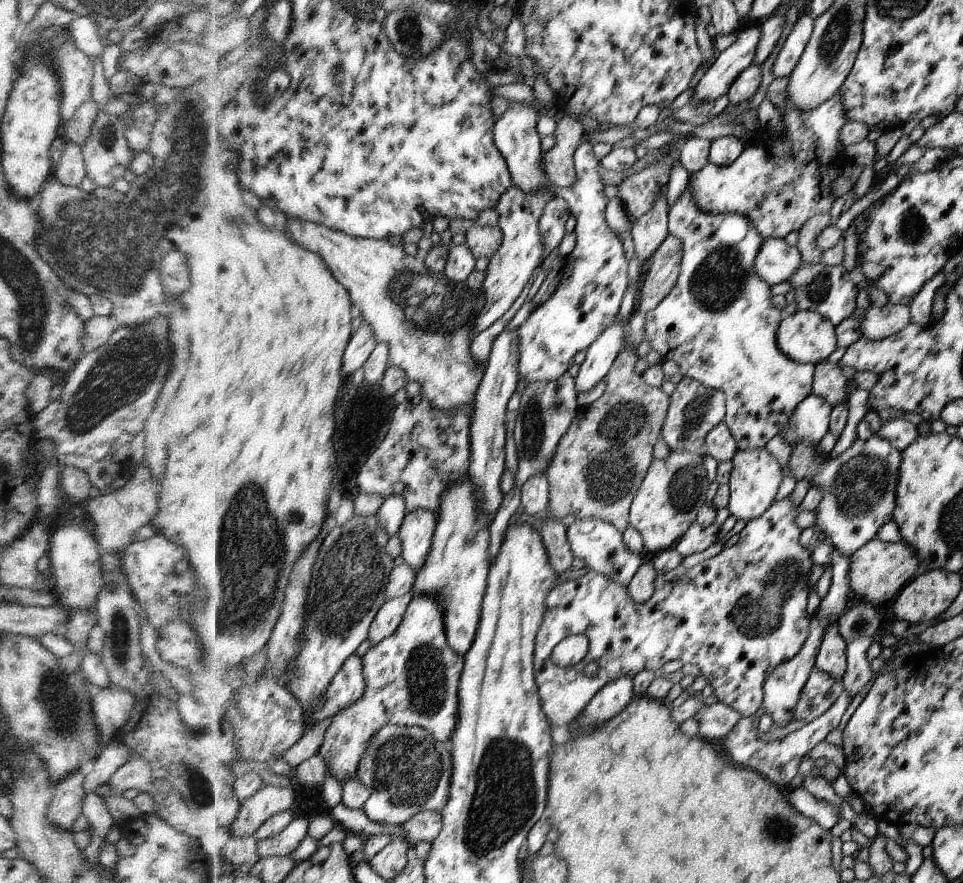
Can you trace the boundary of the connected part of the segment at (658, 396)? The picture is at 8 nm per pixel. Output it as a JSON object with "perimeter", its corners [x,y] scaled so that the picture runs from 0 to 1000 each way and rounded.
{"perimeter":[[[646,394],[646,398],[642,401],[640,408],[638,408],[633,420],[627,426],[626,431],[629,435],[627,446],[625,446],[621,453],[615,455],[615,458],[600,461],[599,469],[596,471],[590,489],[584,494],[575,521],[570,530],[568,541],[570,547],[570,566],[569,582],[567,582],[567,584],[584,591],[588,598],[594,596],[595,591],[615,586],[627,588],[629,592],[636,592],[638,597],[644,599],[646,602],[649,601],[650,598],[653,597],[653,578],[656,575],[658,564],[661,563],[666,547],[670,545],[674,529],[678,527],[678,508],[681,501],[686,497],[686,488],[690,486],[691,475],[694,472],[694,458],[696,458],[696,455],[694,455],[694,448],[687,444],[685,438],[677,439],[677,437],[671,434],[670,424],[660,424],[660,421],[658,421],[658,414],[660,414],[660,408],[663,408],[663,403],[660,403],[658,399],[654,399],[654,396],[658,395],[659,394]]]}

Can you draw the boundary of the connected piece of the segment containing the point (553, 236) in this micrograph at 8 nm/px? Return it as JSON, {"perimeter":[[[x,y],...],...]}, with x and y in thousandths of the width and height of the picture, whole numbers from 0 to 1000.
{"perimeter":[[[573,224],[565,233],[563,245],[559,249],[559,258],[561,258],[561,267],[563,267],[563,276],[565,276],[565,288],[563,294],[567,292],[577,279],[580,279],[587,267],[587,255],[592,247],[590,231],[583,224]]]}

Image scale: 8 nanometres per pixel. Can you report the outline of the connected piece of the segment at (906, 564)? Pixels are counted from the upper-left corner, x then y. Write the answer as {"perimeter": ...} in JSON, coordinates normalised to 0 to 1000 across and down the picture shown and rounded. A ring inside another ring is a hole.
{"perimeter":[[[908,610],[895,618],[886,630],[883,639],[883,666],[887,673],[893,674],[895,680],[911,687],[928,680],[956,647],[953,625],[940,613],[924,615]]]}

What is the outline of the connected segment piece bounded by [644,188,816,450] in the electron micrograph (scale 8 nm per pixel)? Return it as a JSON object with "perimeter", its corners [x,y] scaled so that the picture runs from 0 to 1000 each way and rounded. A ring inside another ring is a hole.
{"perimeter":[[[712,213],[711,217],[708,217],[708,222],[700,229],[699,234],[695,240],[695,263],[697,267],[702,267],[710,276],[710,294],[707,297],[706,316],[703,319],[702,326],[695,333],[695,336],[691,339],[679,350],[677,354],[671,356],[671,367],[669,373],[671,374],[670,384],[673,385],[677,392],[677,398],[681,399],[687,408],[687,410],[696,409],[702,410],[706,414],[706,425],[709,427],[715,427],[724,433],[727,433],[730,437],[735,439],[741,439],[741,442],[748,442],[753,446],[753,473],[751,478],[754,478],[757,482],[757,487],[761,492],[761,496],[765,501],[766,508],[768,510],[789,510],[793,508],[795,503],[804,496],[806,493],[811,493],[811,488],[815,486],[816,478],[820,477],[823,472],[825,464],[832,459],[837,451],[844,446],[844,434],[847,427],[847,414],[842,411],[829,411],[820,407],[818,402],[815,402],[811,398],[811,394],[807,390],[807,375],[810,373],[810,362],[812,362],[812,356],[806,351],[806,347],[802,344],[802,333],[800,333],[800,324],[790,315],[785,308],[785,296],[787,288],[790,284],[790,280],[794,275],[794,271],[790,267],[789,263],[783,257],[779,247],[775,247],[773,242],[755,241],[755,242],[735,242],[733,238],[729,238],[725,233],[724,225],[721,224],[721,215]]]}

